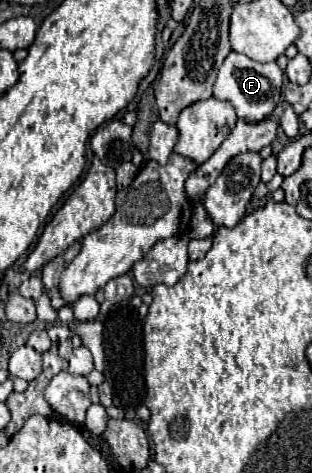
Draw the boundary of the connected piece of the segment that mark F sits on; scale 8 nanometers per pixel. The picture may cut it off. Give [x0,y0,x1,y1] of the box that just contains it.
[213,51,283,121]

